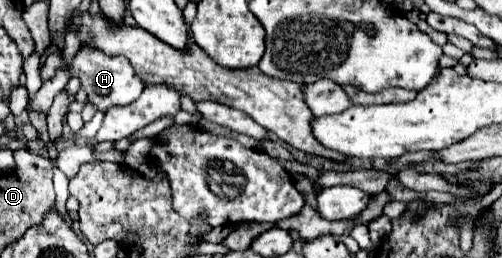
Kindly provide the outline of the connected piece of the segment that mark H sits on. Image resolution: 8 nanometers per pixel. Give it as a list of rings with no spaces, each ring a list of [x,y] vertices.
[[[86,44],[80,46],[80,50],[76,52],[76,56],[72,58],[70,64],[66,64],[62,52],[50,50],[46,54],[46,62],[40,68],[40,78],[50,80],[58,70],[66,70],[70,76],[80,78],[80,88],[86,92],[88,102],[94,104],[98,112],[106,112],[110,106],[126,106],[130,102],[134,102],[140,96],[140,92],[144,90],[144,82],[134,74],[134,68],[130,66],[130,62],[126,62],[126,58],[106,56]]]

